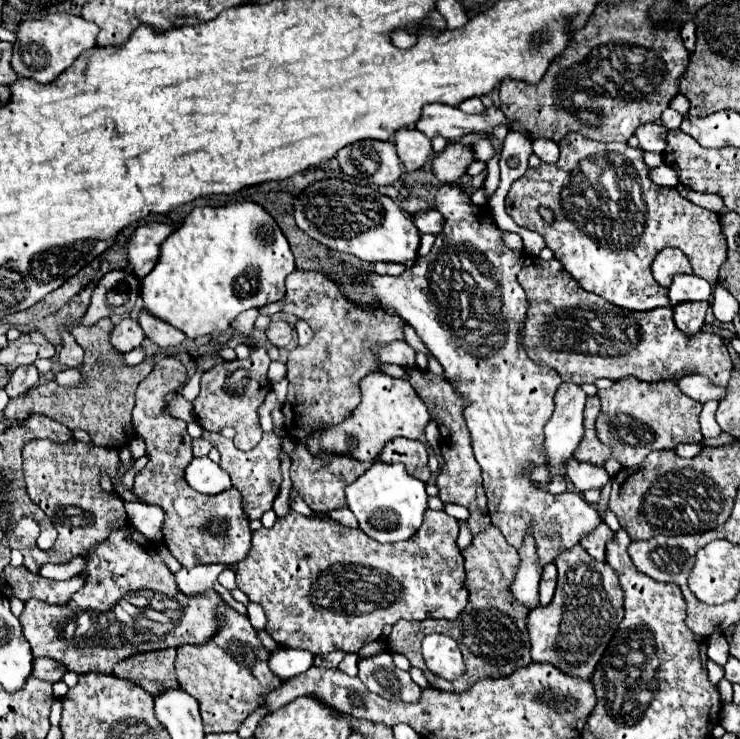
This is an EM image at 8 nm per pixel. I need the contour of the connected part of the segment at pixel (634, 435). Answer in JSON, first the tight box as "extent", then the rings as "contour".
{"extent":[596,376,702,468],"contour":[[[630,376],[598,392],[602,408],[596,418],[596,434],[602,444],[612,448],[612,456],[626,468],[640,464],[652,450],[670,450],[678,444],[696,444],[702,440],[698,424],[702,404],[684,396],[676,382],[676,378],[670,378],[650,384]]]}

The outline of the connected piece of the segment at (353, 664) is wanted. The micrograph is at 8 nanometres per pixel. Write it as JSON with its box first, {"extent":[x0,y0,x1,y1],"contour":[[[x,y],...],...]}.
{"extent":[338,653,359,676],"contour":[[[347,653],[338,665],[338,669],[346,672],[348,676],[356,676],[356,674],[358,674],[358,662],[359,657],[356,653]]]}

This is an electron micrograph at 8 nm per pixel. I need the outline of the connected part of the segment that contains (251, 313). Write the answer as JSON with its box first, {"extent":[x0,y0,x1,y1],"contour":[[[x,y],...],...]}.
{"extent":[230,308,258,338],"contour":[[[250,308],[250,310],[242,312],[240,316],[236,316],[230,326],[236,332],[240,332],[244,338],[252,338],[252,330],[254,330],[254,320],[256,318],[258,318],[258,310],[256,308]]]}

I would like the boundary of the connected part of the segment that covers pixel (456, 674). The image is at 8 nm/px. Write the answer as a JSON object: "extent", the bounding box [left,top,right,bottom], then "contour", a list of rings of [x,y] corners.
{"extent":[422,634,464,680],"contour":[[[428,634],[422,642],[422,656],[426,666],[440,678],[456,680],[464,674],[464,660],[456,640],[444,634]]]}

